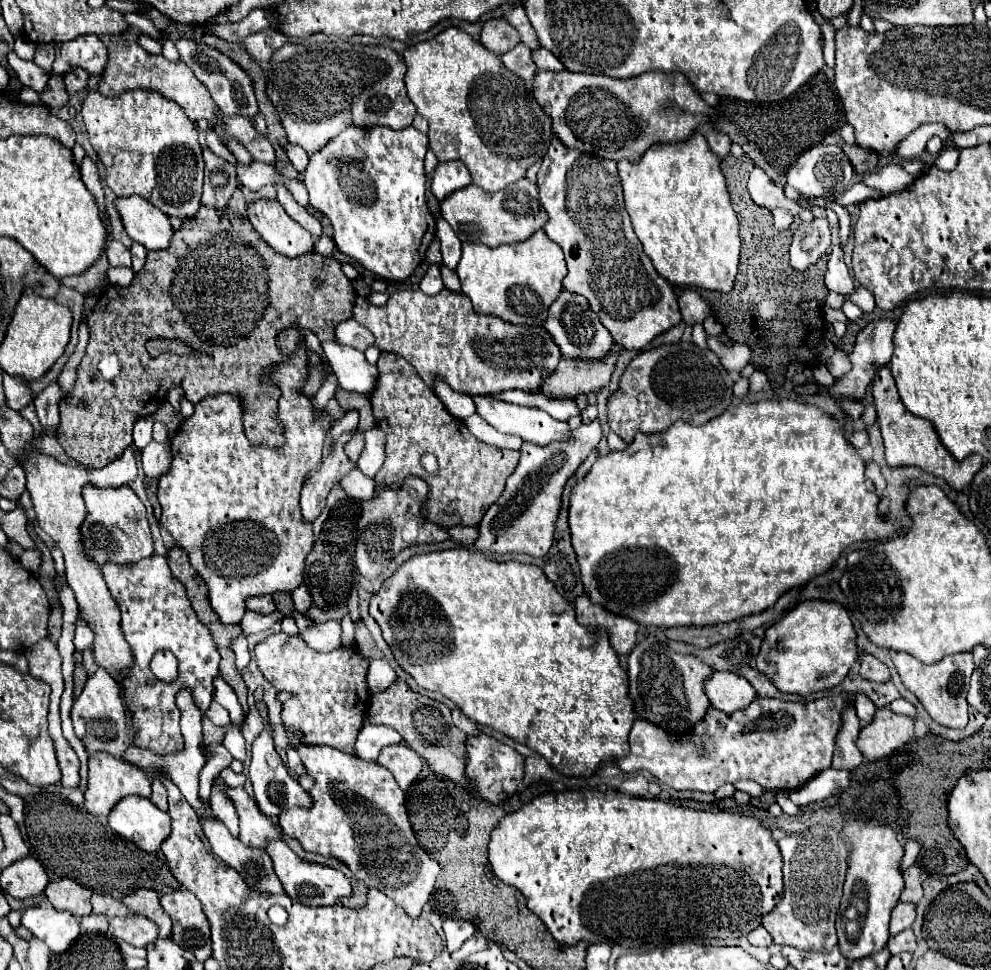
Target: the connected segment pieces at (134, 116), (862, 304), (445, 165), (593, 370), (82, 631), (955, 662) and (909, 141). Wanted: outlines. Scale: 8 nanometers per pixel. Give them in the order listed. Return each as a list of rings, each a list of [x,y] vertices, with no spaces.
[[[135,88],[119,96],[103,96],[89,90],[81,116],[91,146],[107,166],[107,186],[119,196],[141,196],[167,216],[191,218],[201,208],[203,150],[195,122],[173,100],[155,90]]]
[[[857,288],[855,294],[847,294],[845,300],[847,302],[853,302],[855,306],[859,306],[863,312],[871,312],[875,308],[875,302],[873,302],[871,292],[865,292],[865,288]]]
[[[451,160],[451,162],[439,162],[437,168],[431,174],[431,190],[437,196],[437,200],[443,200],[455,190],[461,190],[471,184],[469,170],[463,162]]]
[[[611,350],[603,360],[561,358],[557,370],[547,376],[541,392],[551,398],[571,398],[575,394],[591,394],[607,386],[621,350]]]
[[[77,620],[77,628],[75,628],[73,644],[75,644],[77,650],[91,648],[91,644],[93,644],[93,630],[91,630],[83,620]]]
[[[891,652],[891,660],[903,680],[903,684],[921,700],[929,716],[947,728],[965,728],[969,722],[969,704],[967,704],[967,690],[969,690],[969,678],[973,674],[973,654],[951,654],[935,664],[923,664],[911,654],[905,652]]]
[[[929,124],[929,126],[917,128],[915,132],[911,132],[911,136],[907,136],[905,140],[901,140],[897,144],[897,148],[895,148],[895,152],[891,152],[891,156],[903,158],[903,160],[919,158],[919,154],[925,150],[927,140],[935,134],[943,138],[943,124]]]

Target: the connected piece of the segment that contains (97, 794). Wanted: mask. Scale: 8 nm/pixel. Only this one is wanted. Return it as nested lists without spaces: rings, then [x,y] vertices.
[[[93,752],[89,756],[89,784],[85,792],[85,808],[95,816],[107,816],[121,798],[131,796],[131,794],[151,798],[151,780],[143,772],[143,768],[123,758],[115,758],[107,752]]]

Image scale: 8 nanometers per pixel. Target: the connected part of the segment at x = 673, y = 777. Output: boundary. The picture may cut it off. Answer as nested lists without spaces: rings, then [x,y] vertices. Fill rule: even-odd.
[[[835,694],[823,696],[811,702],[785,702],[779,698],[761,698],[757,696],[747,708],[737,710],[733,714],[719,712],[717,708],[709,706],[703,720],[699,720],[689,734],[675,736],[663,726],[637,718],[633,730],[629,734],[631,752],[617,760],[619,768],[625,772],[635,770],[649,770],[657,776],[659,782],[675,788],[675,790],[701,790],[701,792],[715,792],[725,782],[739,782],[739,780],[755,780],[765,790],[777,788],[799,788],[815,778],[819,772],[831,766],[833,750],[837,734],[843,726],[843,710],[851,706],[851,696]]]

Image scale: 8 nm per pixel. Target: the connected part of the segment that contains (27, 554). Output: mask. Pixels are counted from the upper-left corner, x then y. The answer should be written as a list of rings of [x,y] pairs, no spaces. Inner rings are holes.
[[[25,550],[23,556],[21,556],[21,564],[23,564],[25,570],[35,572],[35,570],[39,568],[39,564],[41,564],[41,556],[39,556],[39,552],[35,554],[35,552],[31,552],[31,550]]]

